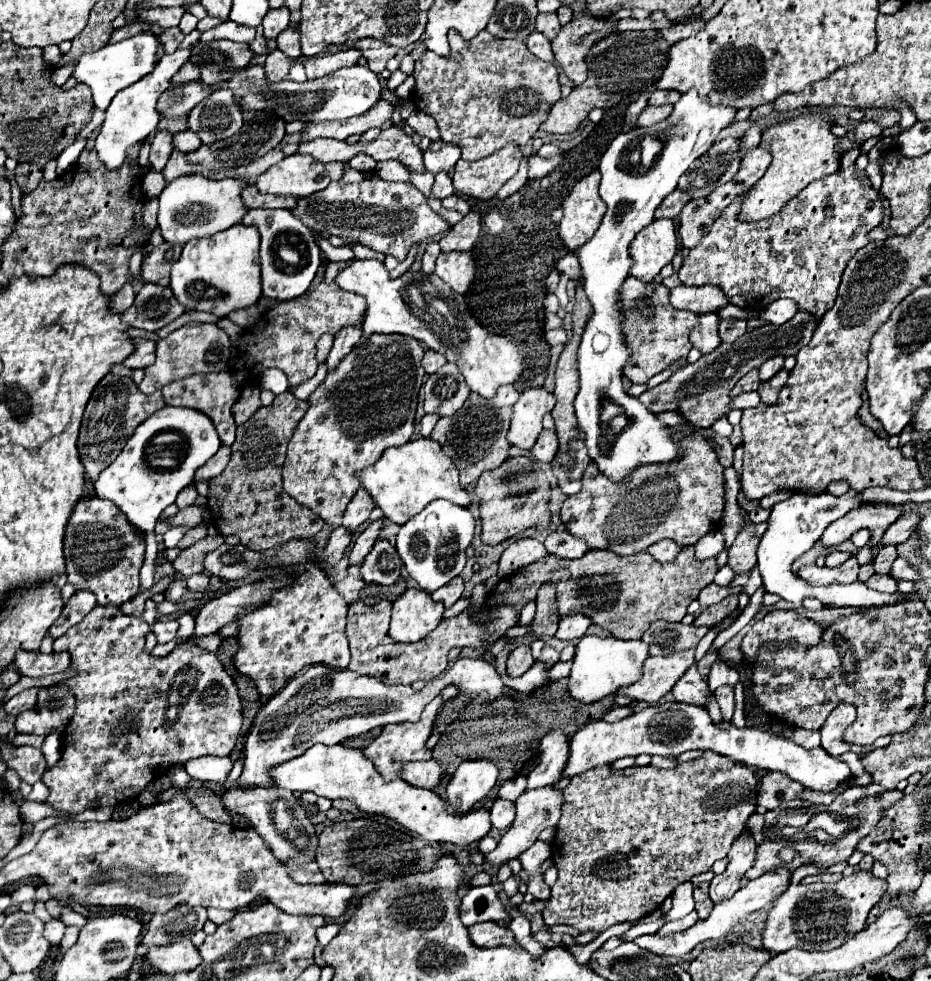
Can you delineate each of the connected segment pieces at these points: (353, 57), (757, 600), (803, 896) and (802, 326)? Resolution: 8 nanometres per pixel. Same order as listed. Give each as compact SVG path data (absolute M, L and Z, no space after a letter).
M346 50L346 52L338 52L338 54L330 54L330 56L314 56L314 58L308 58L304 68L306 68L306 74L308 78L320 78L324 74L330 74L338 68L344 68L344 66L354 66L356 60L360 58L360 50Z
M761 586L758 591L750 598L750 603L740 614L737 620L727 629L718 634L712 643L710 650L720 649L728 640L733 638L742 628L744 628L762 607L763 597L766 594L764 587Z
M858 872L834 884L790 884L788 892L776 900L762 932L762 948L772 956L792 948L832 950L844 942L848 932L866 928L870 910L880 902L887 890L886 880L874 878L870 872Z
M796 312L794 318L782 326L766 324L762 328L746 332L736 342L732 344L722 342L710 354L702 354L698 362L686 364L684 368L674 372L666 382L658 384L656 388L646 390L638 400L646 408L652 408L654 412L674 412L676 410L694 426L710 428L718 418L730 412L728 404L732 400L728 398L728 392L748 370L758 368L770 356L784 356L784 358L796 356L798 350L810 342L816 326L818 326L818 320L812 320L812 316L808 316L806 312Z

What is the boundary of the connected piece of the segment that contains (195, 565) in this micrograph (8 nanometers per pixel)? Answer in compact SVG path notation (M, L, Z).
M206 536L206 538L198 540L194 546L186 548L178 554L178 558L172 562L174 570L182 578L190 578L192 574L204 572L204 566L202 566L204 554L210 550L216 550L220 544L224 544L224 536Z

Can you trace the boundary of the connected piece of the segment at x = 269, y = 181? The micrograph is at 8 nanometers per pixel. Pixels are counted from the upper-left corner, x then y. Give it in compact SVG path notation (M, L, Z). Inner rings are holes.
M292 154L284 156L278 164L268 168L258 180L256 188L260 194L294 194L308 196L324 190L330 184L324 164L316 162L312 156Z

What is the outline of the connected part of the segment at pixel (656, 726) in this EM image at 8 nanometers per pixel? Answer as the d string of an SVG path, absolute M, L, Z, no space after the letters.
M670 702L648 706L616 724L608 724L604 720L596 720L586 724L580 732L576 732L570 740L570 754L566 768L560 778L574 778L584 774L596 766L612 764L624 756L640 756L640 754L662 754L662 756L680 756L686 750L714 750L730 760L736 760L744 766L756 770L776 770L788 774L792 780L800 782L810 790L834 792L840 786L846 786L852 780L852 772L846 762L840 758L832 758L824 748L806 750L792 740L770 734L760 728L736 728L730 724L728 730L718 728L708 712L700 706Z

